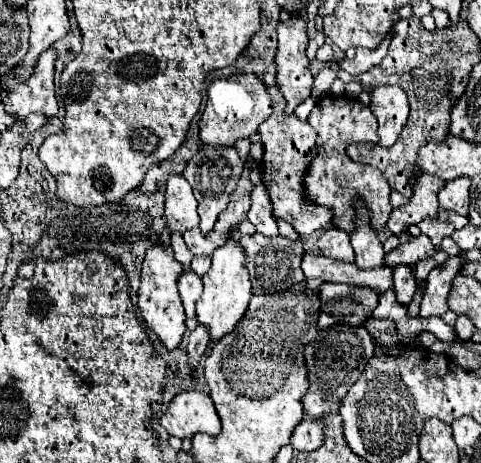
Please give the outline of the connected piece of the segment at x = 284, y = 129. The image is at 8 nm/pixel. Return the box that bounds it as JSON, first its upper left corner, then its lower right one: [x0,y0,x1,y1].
[258,85,334,235]

